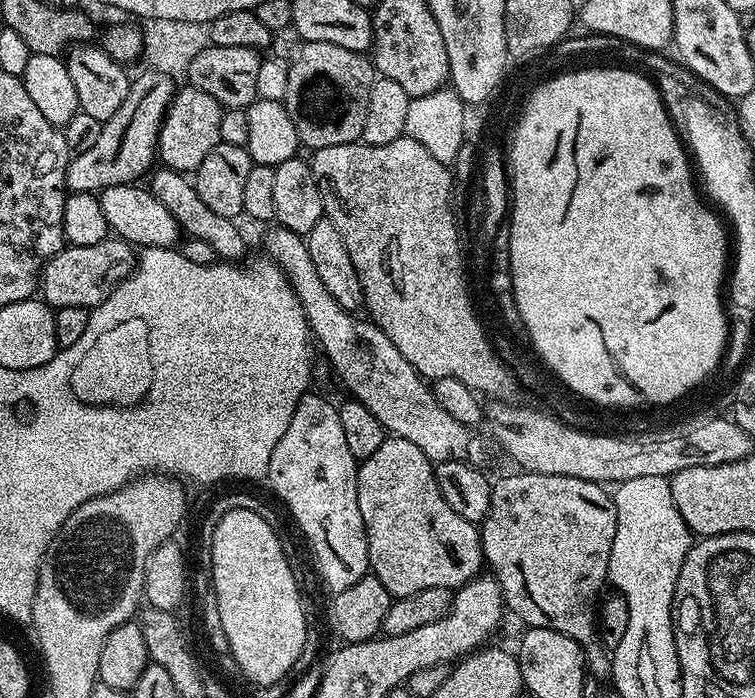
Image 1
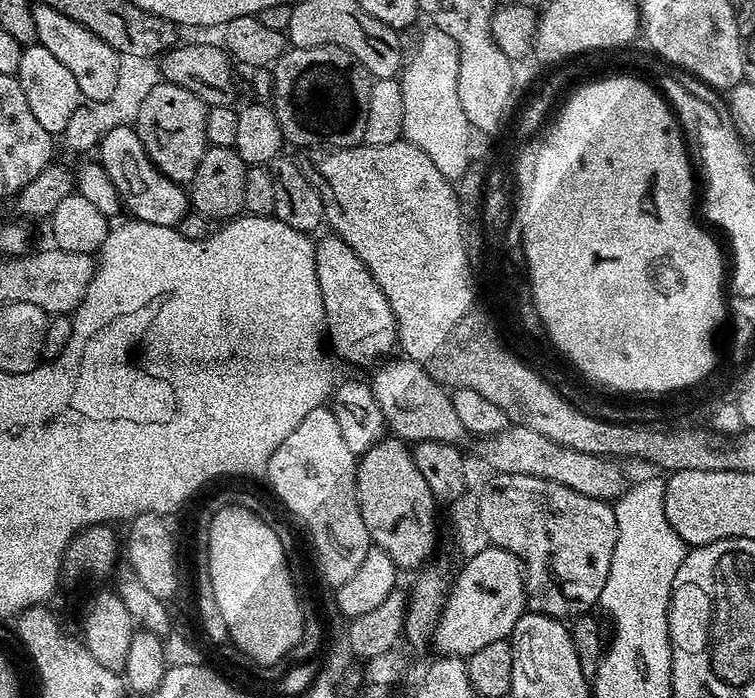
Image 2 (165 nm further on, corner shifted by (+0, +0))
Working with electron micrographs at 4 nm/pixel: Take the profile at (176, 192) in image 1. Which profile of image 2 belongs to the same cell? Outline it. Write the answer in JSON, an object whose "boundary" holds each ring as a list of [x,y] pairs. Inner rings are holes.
{"boundary":[[[115,124],[101,138],[98,145],[98,163],[106,170],[110,182],[120,195],[120,203],[134,220],[150,222],[154,226],[166,226],[179,229],[180,220],[190,215],[190,196],[181,185],[176,184],[166,174],[162,174],[150,162],[146,150],[142,146],[142,138],[138,138],[133,125]]]}

